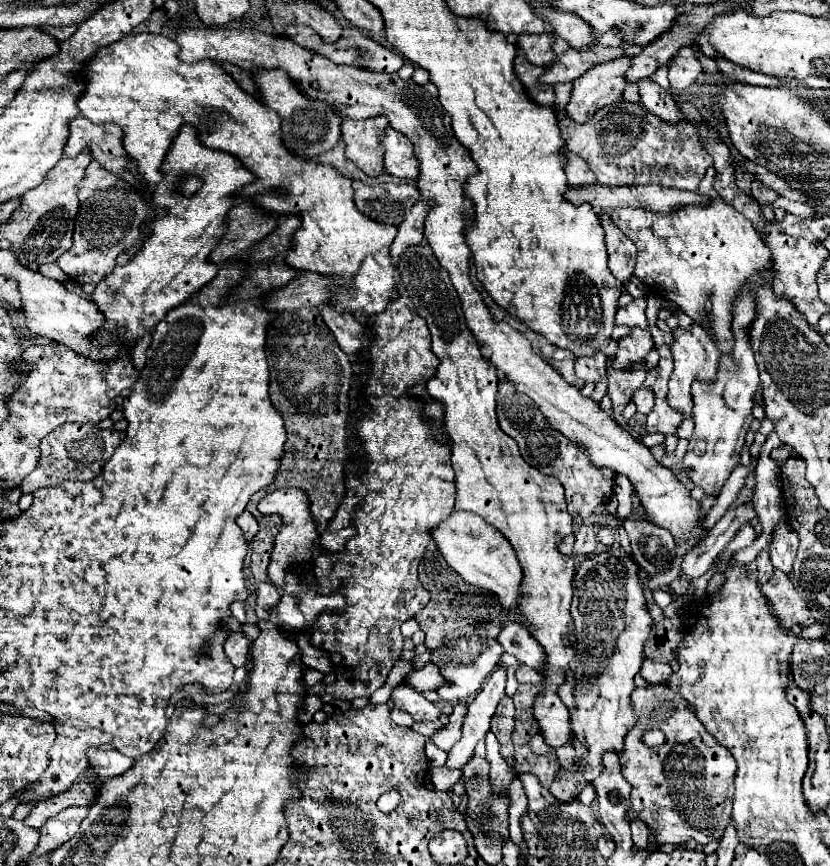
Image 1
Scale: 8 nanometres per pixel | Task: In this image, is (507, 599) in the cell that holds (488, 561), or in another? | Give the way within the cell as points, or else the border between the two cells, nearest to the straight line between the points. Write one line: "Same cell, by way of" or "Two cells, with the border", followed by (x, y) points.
Same cell, by way of (510, 596)

